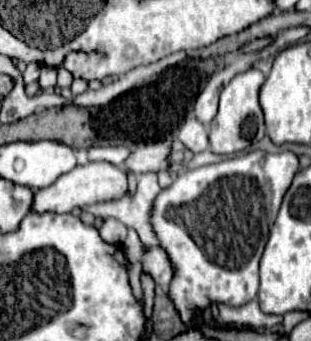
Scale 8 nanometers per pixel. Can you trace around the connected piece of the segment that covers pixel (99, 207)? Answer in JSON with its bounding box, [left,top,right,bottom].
[85,175,161,247]

